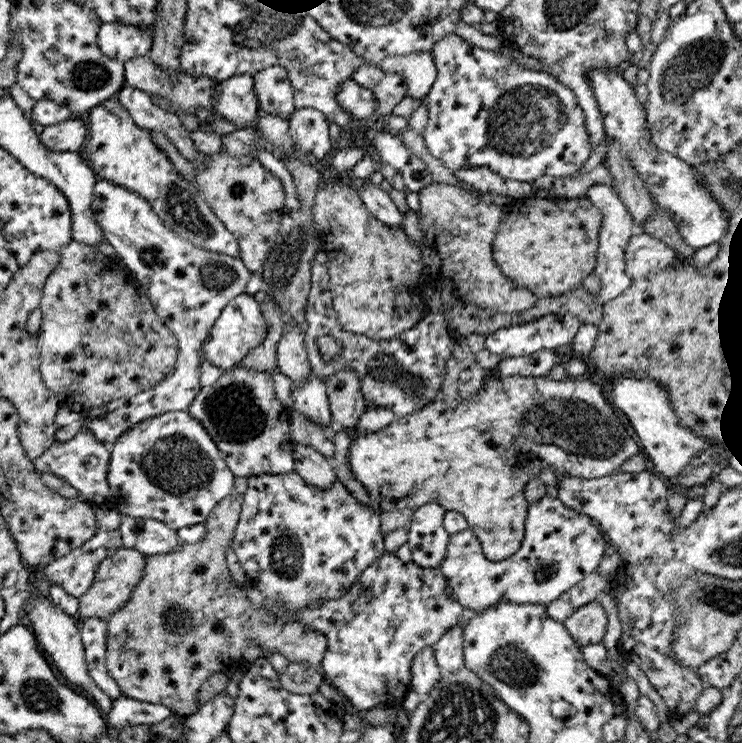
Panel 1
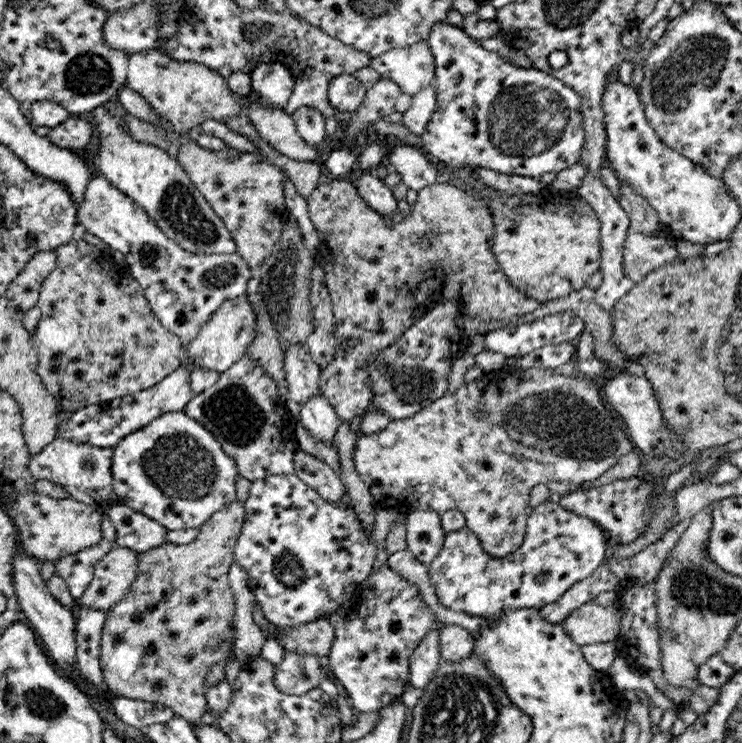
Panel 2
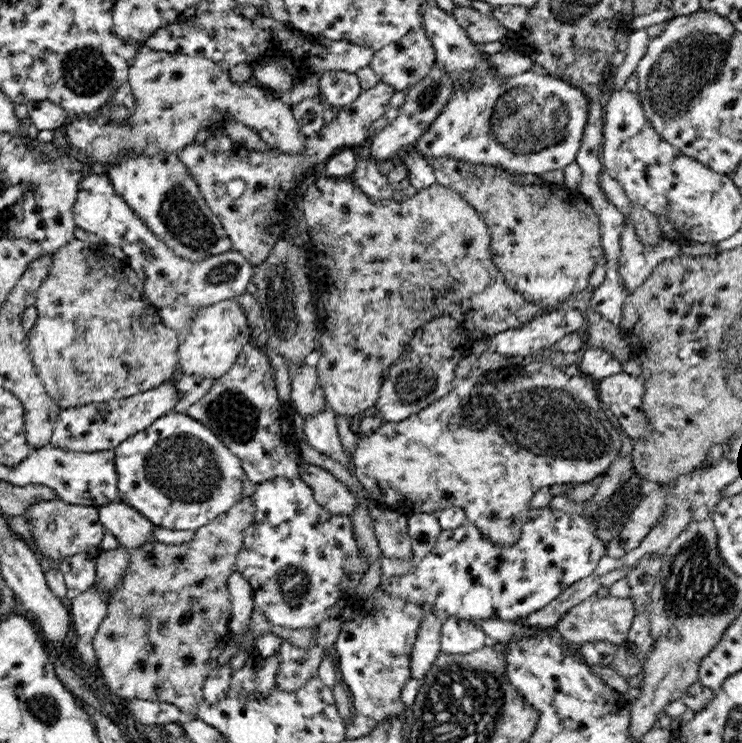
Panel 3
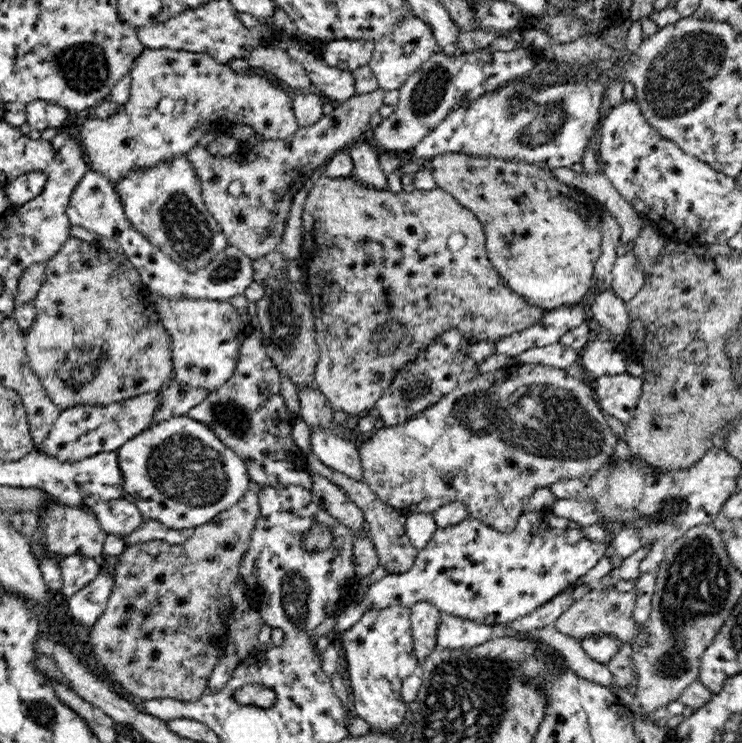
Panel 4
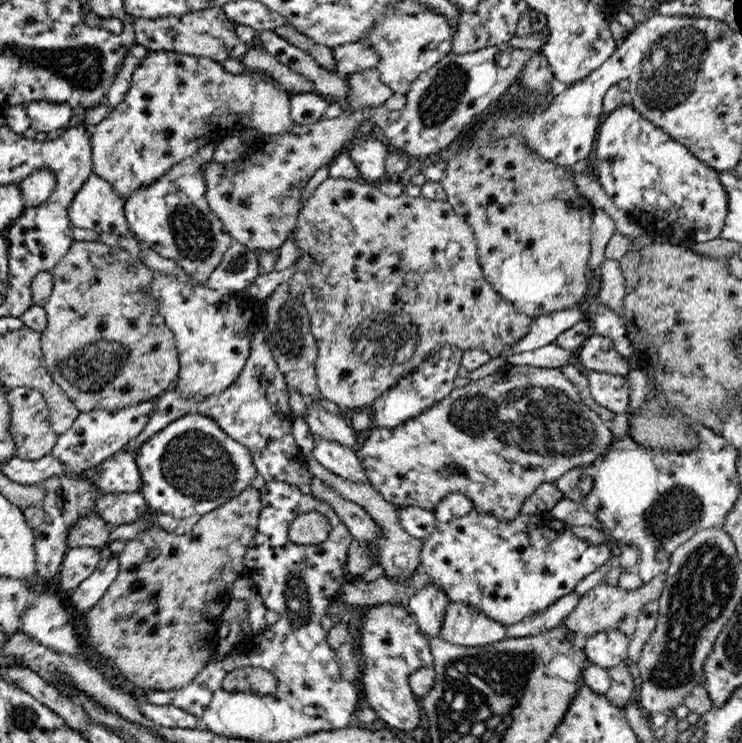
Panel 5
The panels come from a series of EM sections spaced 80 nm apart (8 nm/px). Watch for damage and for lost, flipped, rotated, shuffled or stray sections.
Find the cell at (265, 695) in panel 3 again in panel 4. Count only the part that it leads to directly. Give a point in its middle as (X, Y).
(294, 590)

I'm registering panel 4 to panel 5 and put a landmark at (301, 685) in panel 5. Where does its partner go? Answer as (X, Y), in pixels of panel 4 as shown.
(298, 701)

